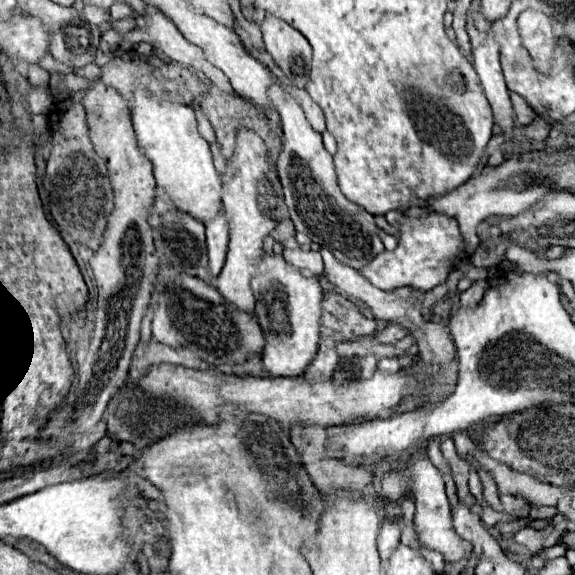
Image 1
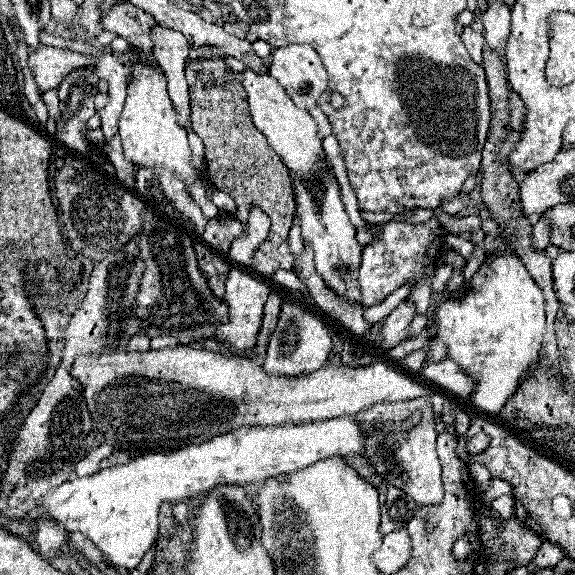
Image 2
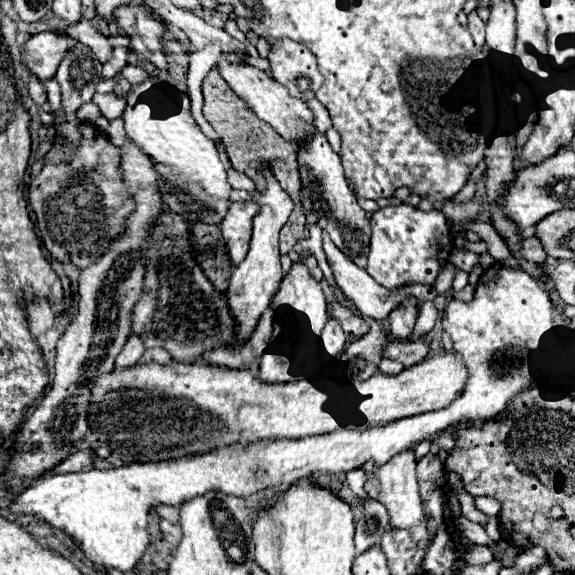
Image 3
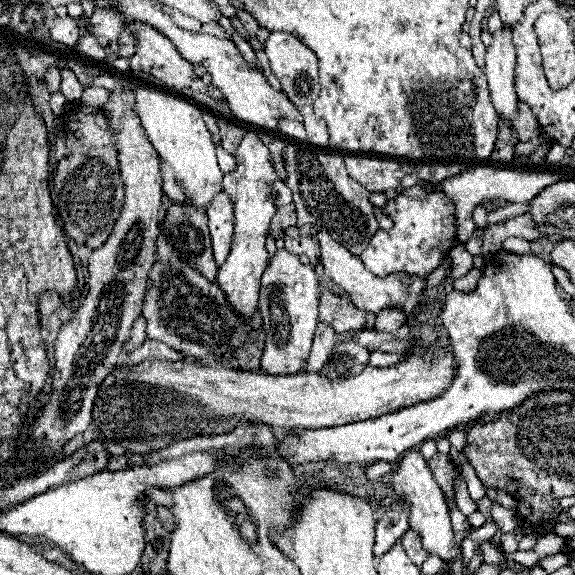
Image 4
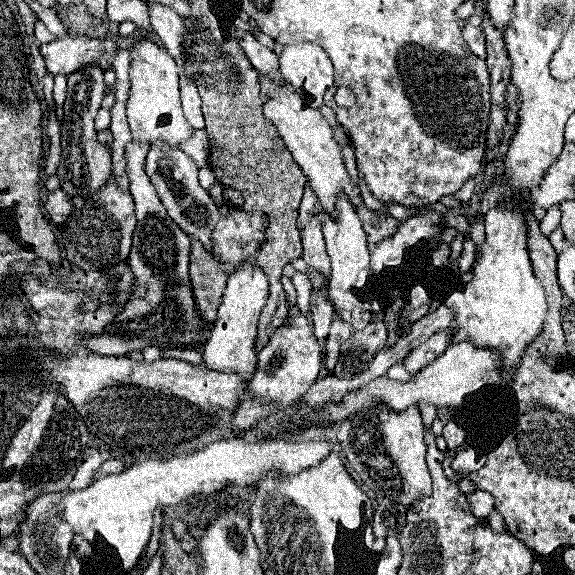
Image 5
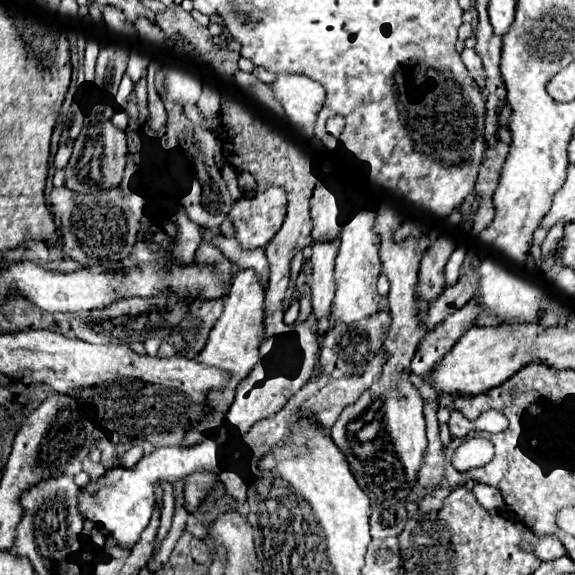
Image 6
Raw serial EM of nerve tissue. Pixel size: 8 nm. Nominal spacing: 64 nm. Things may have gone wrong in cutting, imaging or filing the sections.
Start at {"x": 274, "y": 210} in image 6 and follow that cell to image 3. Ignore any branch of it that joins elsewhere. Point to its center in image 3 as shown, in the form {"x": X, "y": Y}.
{"x": 237, "y": 225}

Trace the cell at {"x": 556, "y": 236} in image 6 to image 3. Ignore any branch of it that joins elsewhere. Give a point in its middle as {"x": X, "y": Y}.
{"x": 531, "y": 252}

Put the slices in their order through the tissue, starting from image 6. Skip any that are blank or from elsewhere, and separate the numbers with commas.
6, 5, 2, 3, 4, 1

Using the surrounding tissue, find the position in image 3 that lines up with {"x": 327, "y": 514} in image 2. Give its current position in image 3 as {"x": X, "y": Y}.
{"x": 306, "y": 530}

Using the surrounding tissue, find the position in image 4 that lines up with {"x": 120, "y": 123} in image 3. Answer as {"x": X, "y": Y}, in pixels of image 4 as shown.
{"x": 128, "y": 106}

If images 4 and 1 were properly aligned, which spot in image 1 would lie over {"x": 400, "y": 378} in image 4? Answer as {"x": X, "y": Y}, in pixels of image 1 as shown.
{"x": 409, "y": 380}

